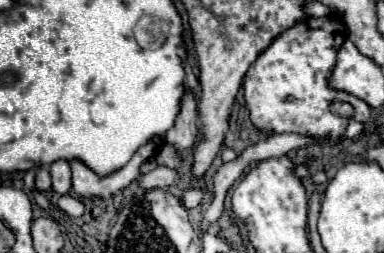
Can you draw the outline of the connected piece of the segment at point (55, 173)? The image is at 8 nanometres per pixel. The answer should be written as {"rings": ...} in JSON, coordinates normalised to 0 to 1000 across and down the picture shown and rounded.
{"rings":[[[151,632],[130,648],[130,696],[135,696],[135,751],[146,767],[172,767],[188,743],[188,688],[182,648],[172,632]]]}

